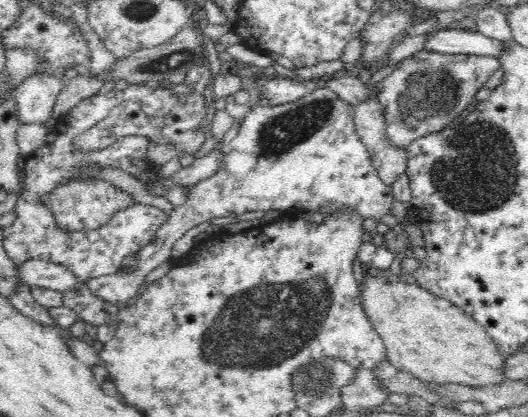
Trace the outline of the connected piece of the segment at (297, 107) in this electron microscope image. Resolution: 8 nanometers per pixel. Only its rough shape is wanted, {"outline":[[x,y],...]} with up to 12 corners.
{"outline":[[328,88],[256,105],[136,271],[129,303],[192,227],[252,211],[391,211],[352,104]]}

